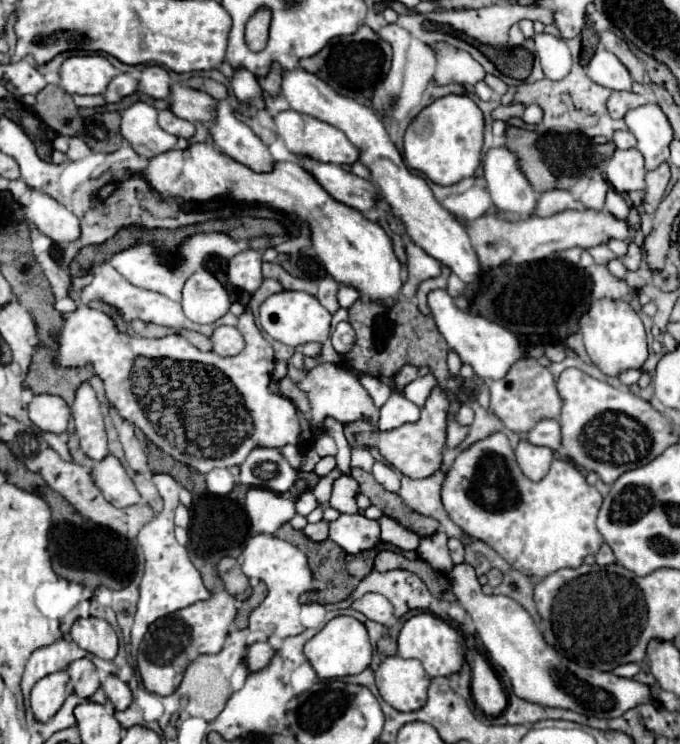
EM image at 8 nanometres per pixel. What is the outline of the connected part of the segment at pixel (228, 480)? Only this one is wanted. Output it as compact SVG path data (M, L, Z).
M213 468L209 474L205 474L205 478L207 478L209 492L219 494L219 496L229 494L235 486L235 480L227 468Z

